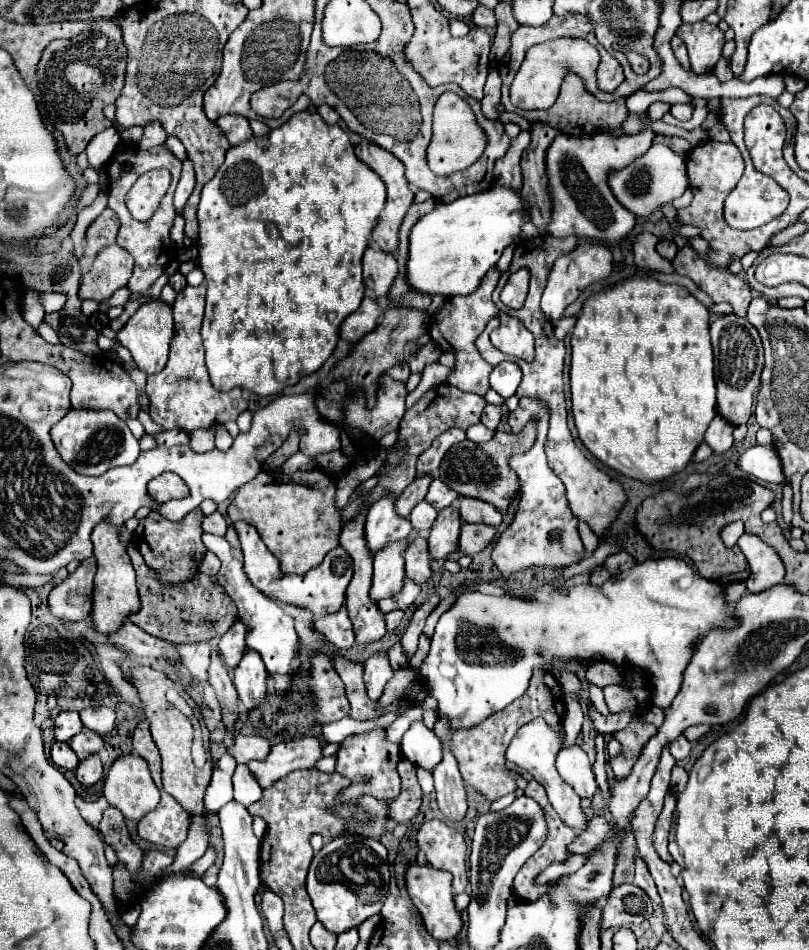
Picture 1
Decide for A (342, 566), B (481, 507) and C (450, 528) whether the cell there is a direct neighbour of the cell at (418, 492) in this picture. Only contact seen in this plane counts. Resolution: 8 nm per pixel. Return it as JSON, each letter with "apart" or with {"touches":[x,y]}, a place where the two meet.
{"A":"apart","B":"apart","C":"apart"}

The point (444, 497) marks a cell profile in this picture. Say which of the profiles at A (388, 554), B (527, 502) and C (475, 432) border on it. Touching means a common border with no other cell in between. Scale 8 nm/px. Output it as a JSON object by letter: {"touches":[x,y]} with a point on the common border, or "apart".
{"A":"apart","B":"apart","C":"apart"}

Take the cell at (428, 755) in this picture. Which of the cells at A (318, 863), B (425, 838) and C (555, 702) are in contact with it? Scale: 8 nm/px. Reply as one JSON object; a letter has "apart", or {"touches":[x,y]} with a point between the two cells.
{"A":"apart","B":"apart","C":{"touches":[436,734]}}

